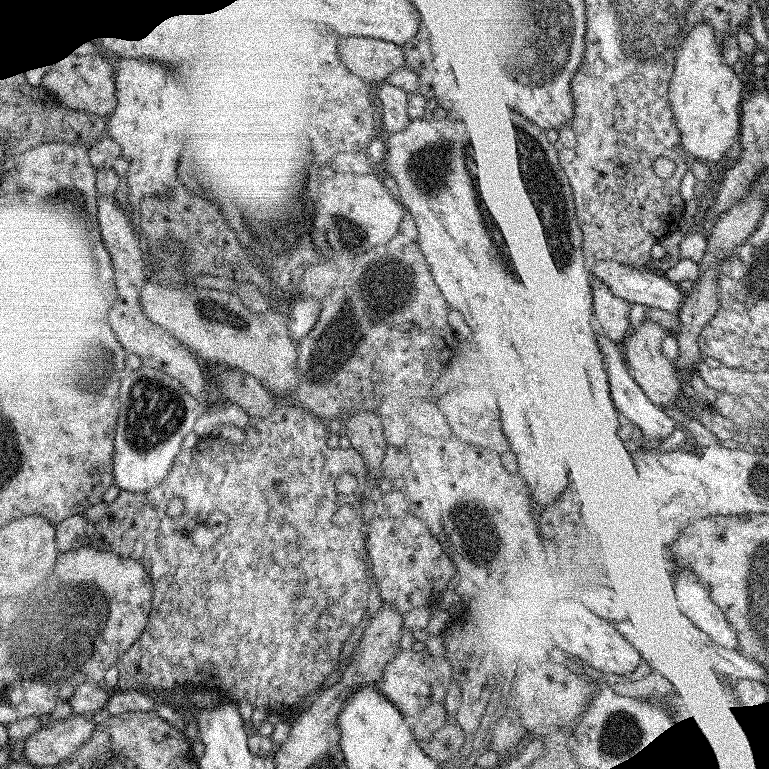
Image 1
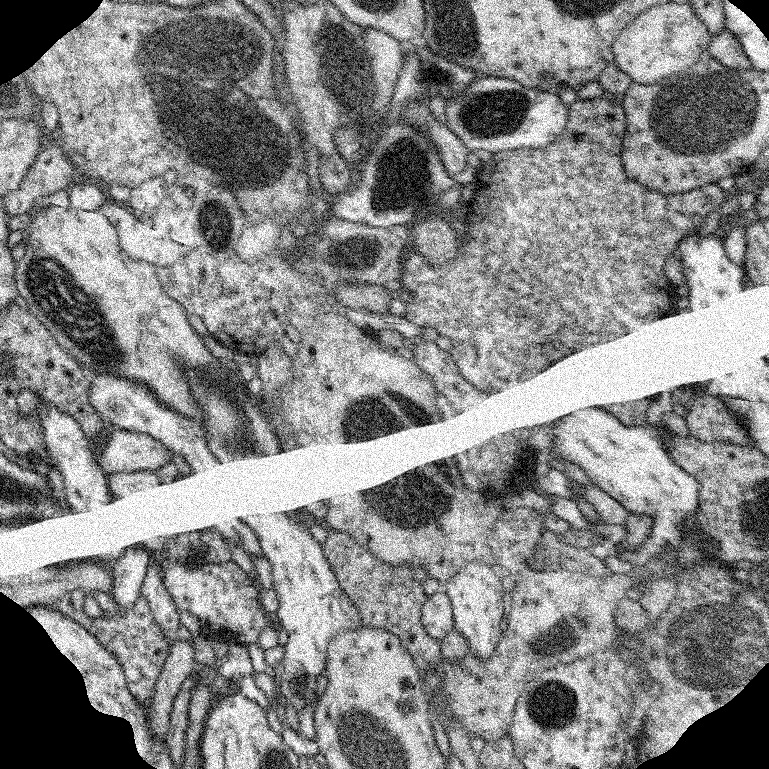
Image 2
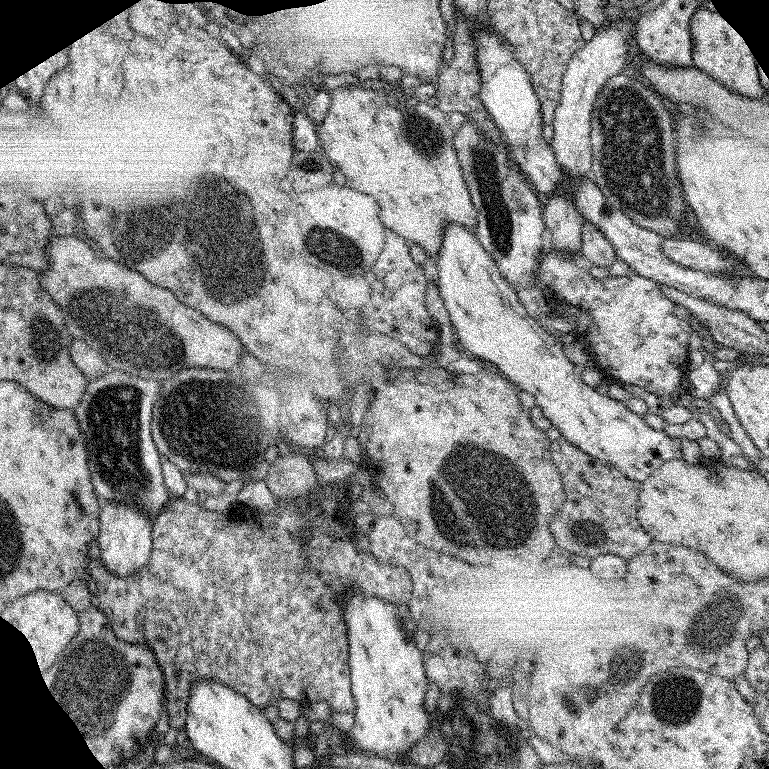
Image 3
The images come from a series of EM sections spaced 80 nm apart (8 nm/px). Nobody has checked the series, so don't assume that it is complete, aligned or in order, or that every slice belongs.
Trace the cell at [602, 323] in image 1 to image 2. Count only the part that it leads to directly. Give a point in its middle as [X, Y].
[130, 452]

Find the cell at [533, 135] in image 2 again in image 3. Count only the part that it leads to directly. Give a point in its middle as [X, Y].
[123, 539]

